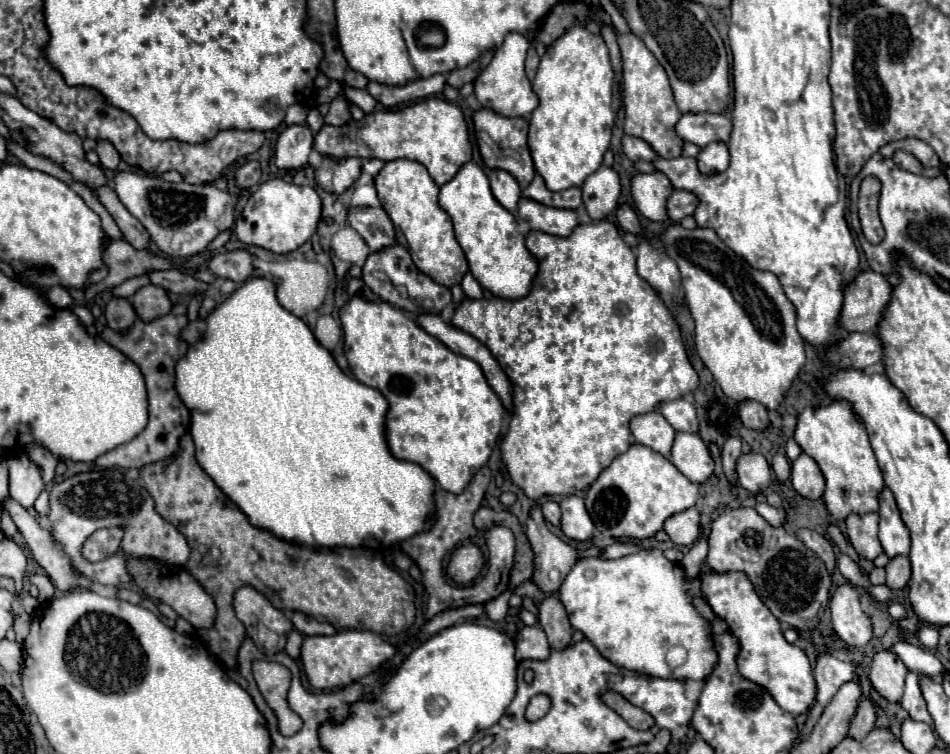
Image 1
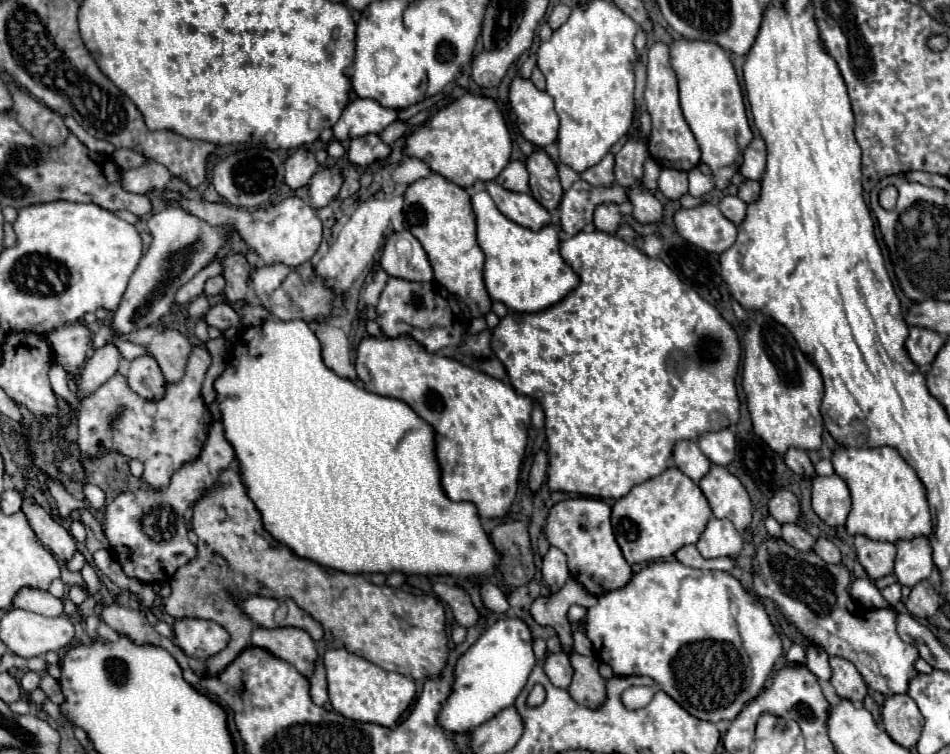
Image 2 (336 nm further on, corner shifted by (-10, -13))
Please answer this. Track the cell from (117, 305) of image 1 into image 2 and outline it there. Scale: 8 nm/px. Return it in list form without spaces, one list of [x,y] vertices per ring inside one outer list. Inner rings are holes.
[[[142,355],[130,361],[128,385],[144,399],[160,399],[164,395],[164,375],[152,355]]]

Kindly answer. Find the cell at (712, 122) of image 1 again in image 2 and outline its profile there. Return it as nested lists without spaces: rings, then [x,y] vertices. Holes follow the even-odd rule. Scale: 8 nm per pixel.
[[[754,137],[750,141],[750,145],[742,151],[742,165],[740,165],[740,173],[746,179],[760,179],[764,173],[764,165],[766,165],[766,147],[762,137]]]

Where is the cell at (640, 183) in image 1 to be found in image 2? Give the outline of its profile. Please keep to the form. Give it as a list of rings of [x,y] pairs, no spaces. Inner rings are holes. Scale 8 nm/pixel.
[[[708,201],[690,209],[678,209],[674,213],[674,225],[680,237],[710,253],[726,251],[738,233],[736,225]]]

